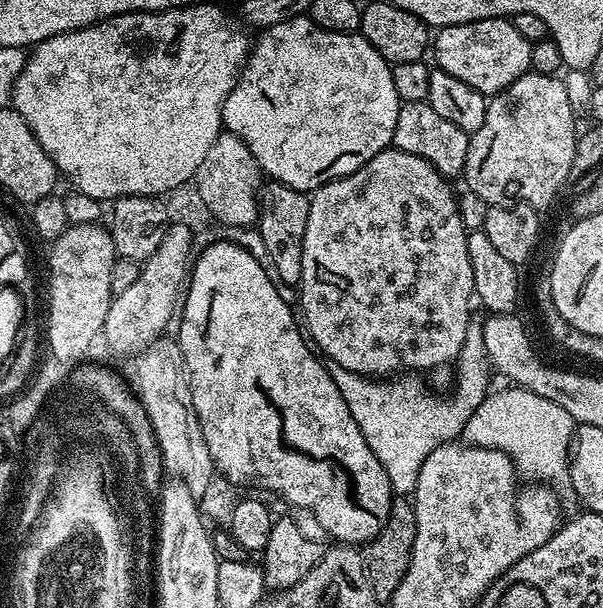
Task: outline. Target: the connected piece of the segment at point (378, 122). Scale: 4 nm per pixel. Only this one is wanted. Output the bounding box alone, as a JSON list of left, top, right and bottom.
[222,16,401,192]

